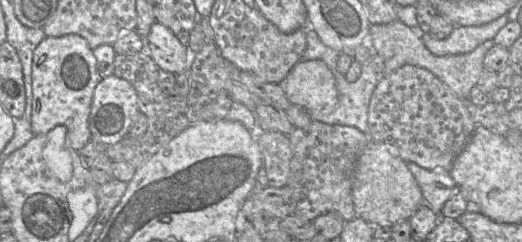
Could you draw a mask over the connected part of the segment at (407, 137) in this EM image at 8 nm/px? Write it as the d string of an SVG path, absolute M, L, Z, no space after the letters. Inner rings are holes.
M406 64L388 75L381 75L371 96L368 109L370 140L394 147L406 162L414 162L426 169L442 167L449 170L454 159L469 142L477 124L464 100L429 70Z

